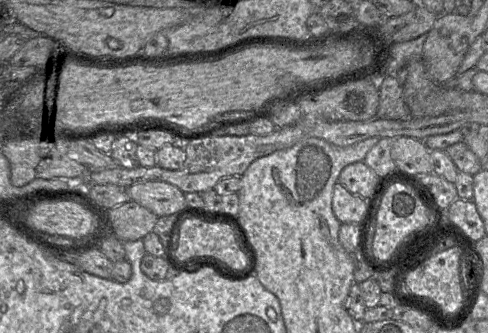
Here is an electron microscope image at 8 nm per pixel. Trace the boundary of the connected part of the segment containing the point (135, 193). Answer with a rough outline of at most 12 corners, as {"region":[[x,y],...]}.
{"region":[[166,182],[127,187],[131,201],[157,217],[187,205],[185,194]]}

